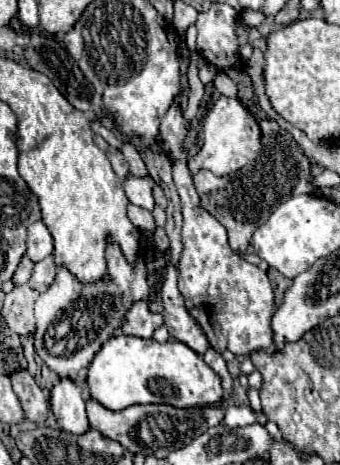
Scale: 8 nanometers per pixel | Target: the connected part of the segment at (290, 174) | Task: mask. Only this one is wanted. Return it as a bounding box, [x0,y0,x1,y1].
[193,114,317,254]

